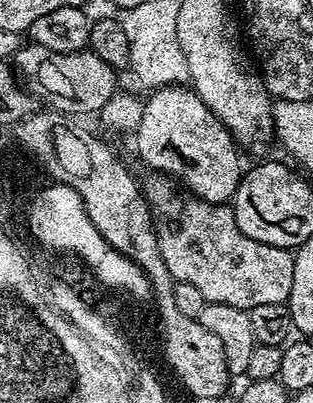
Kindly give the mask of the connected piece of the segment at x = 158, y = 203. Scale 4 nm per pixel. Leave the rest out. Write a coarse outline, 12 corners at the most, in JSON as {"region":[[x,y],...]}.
{"region":[[144,182],[175,282],[251,311],[292,292],[293,253],[234,207]]}

